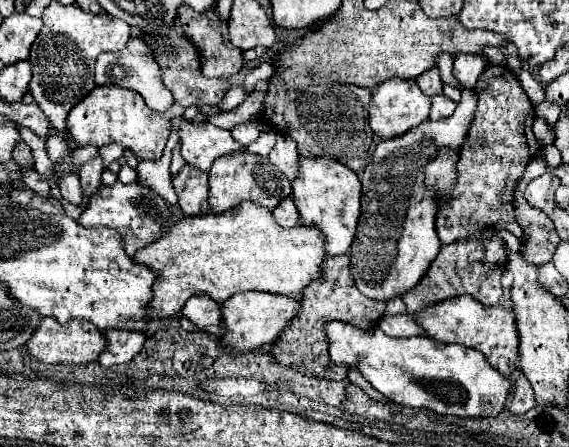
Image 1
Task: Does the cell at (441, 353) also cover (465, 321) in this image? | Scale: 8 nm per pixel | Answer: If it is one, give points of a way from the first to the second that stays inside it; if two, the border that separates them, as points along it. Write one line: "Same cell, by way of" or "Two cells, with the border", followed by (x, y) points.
Two cells, with the border (424, 335), (437, 340), (437, 342), (463, 344), (467, 348), (474, 348), (485, 355), (485, 360), (500, 375), (511, 378)

